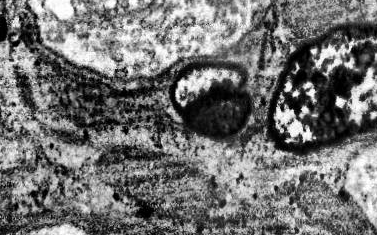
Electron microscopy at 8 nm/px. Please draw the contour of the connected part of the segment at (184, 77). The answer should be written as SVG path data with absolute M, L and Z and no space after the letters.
M194 66L185 71L176 82L173 89L173 99L176 105L184 110L198 100L210 95L215 88L223 85L237 91L244 77L236 68L227 66Z

